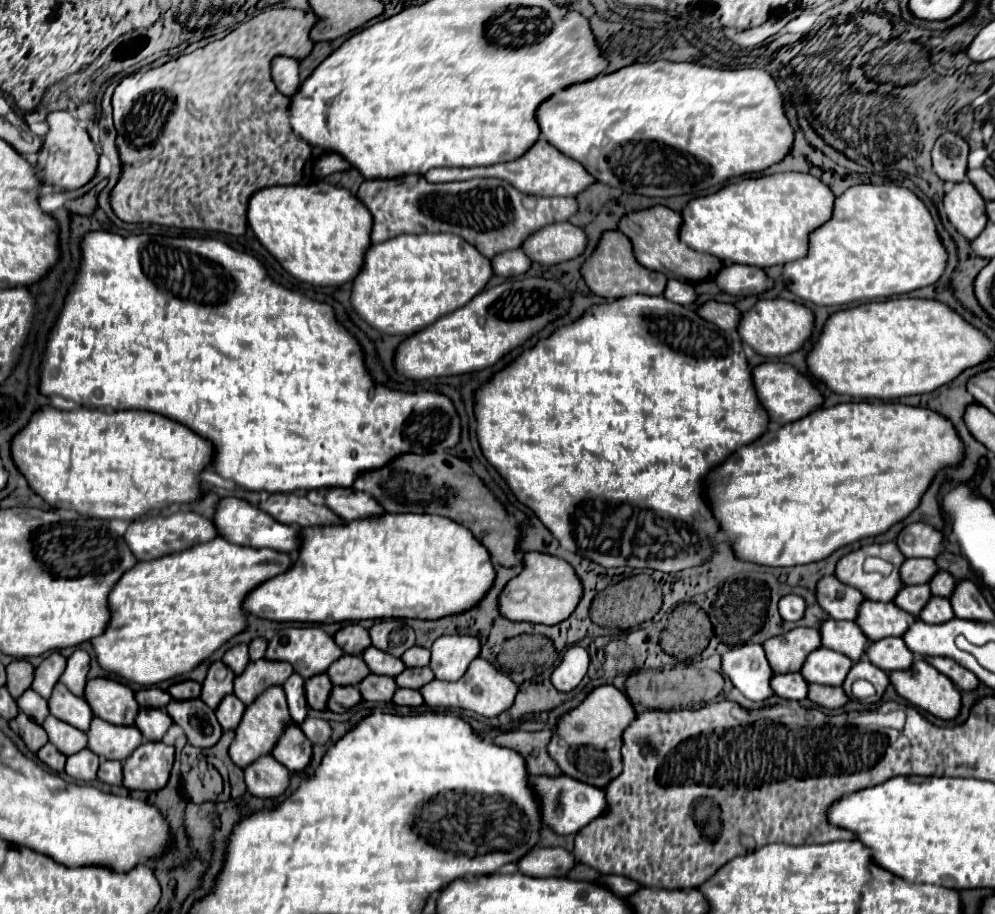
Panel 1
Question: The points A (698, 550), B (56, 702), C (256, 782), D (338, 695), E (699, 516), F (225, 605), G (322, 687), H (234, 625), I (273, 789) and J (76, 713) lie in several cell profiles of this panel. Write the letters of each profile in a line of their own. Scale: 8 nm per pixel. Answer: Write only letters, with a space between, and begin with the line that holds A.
A E
B J
C I
D
F H
G

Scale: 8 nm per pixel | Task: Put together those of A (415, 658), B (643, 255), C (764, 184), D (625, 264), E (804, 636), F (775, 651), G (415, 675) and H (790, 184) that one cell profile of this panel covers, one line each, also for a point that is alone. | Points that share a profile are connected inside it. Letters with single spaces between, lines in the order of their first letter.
A
B
C H
D
E F
G

